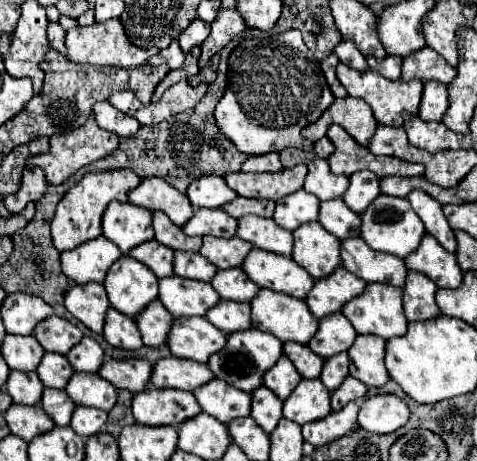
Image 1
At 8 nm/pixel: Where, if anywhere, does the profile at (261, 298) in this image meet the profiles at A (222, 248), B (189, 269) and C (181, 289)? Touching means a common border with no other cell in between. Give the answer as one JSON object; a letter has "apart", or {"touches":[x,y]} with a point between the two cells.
{"A":"apart","B":"apart","C":"apart"}

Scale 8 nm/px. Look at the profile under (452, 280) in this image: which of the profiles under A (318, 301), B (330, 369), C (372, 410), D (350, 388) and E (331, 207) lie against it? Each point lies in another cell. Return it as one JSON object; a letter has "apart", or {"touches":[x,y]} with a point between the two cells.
{"A":"apart","B":"apart","C":"apart","D":"apart","E":"apart"}

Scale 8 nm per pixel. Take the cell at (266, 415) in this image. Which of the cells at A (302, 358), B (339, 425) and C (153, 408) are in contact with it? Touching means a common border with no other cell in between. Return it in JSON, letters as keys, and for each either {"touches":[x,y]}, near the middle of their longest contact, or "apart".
{"A":"apart","B":"apart","C":"apart"}

